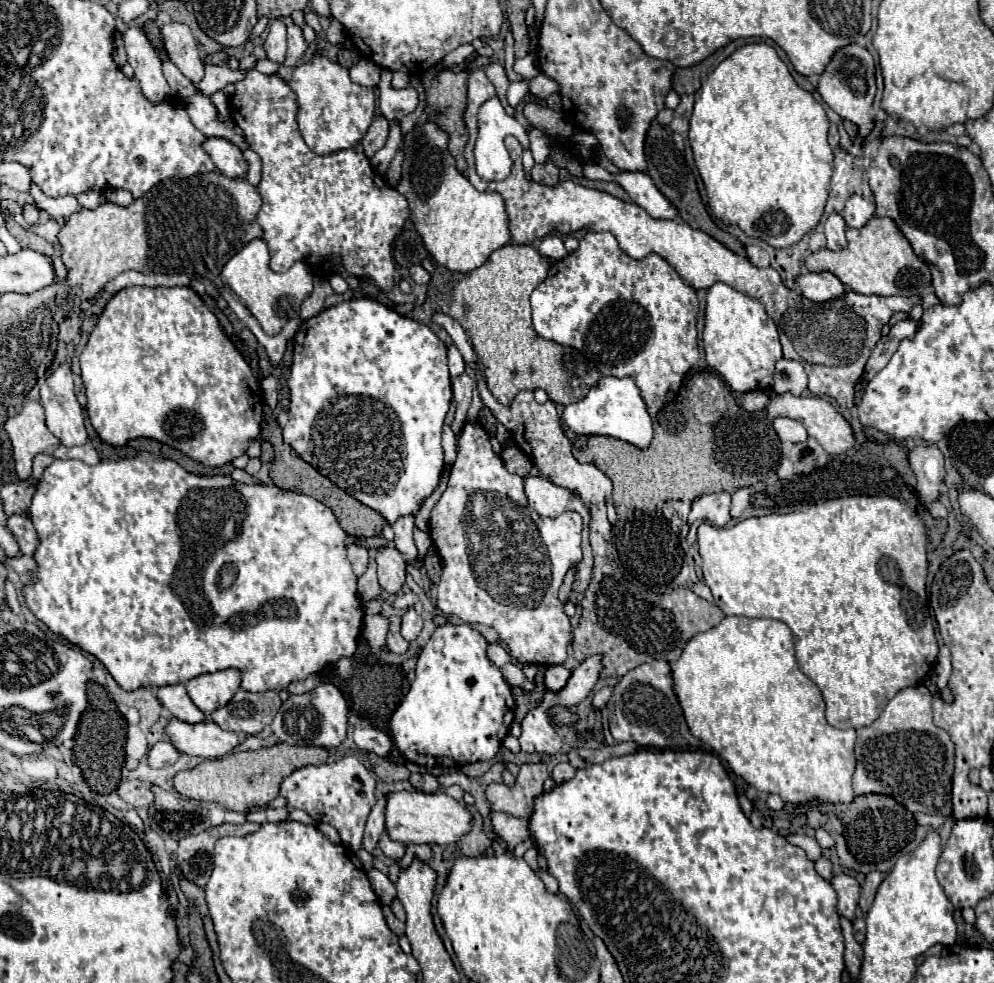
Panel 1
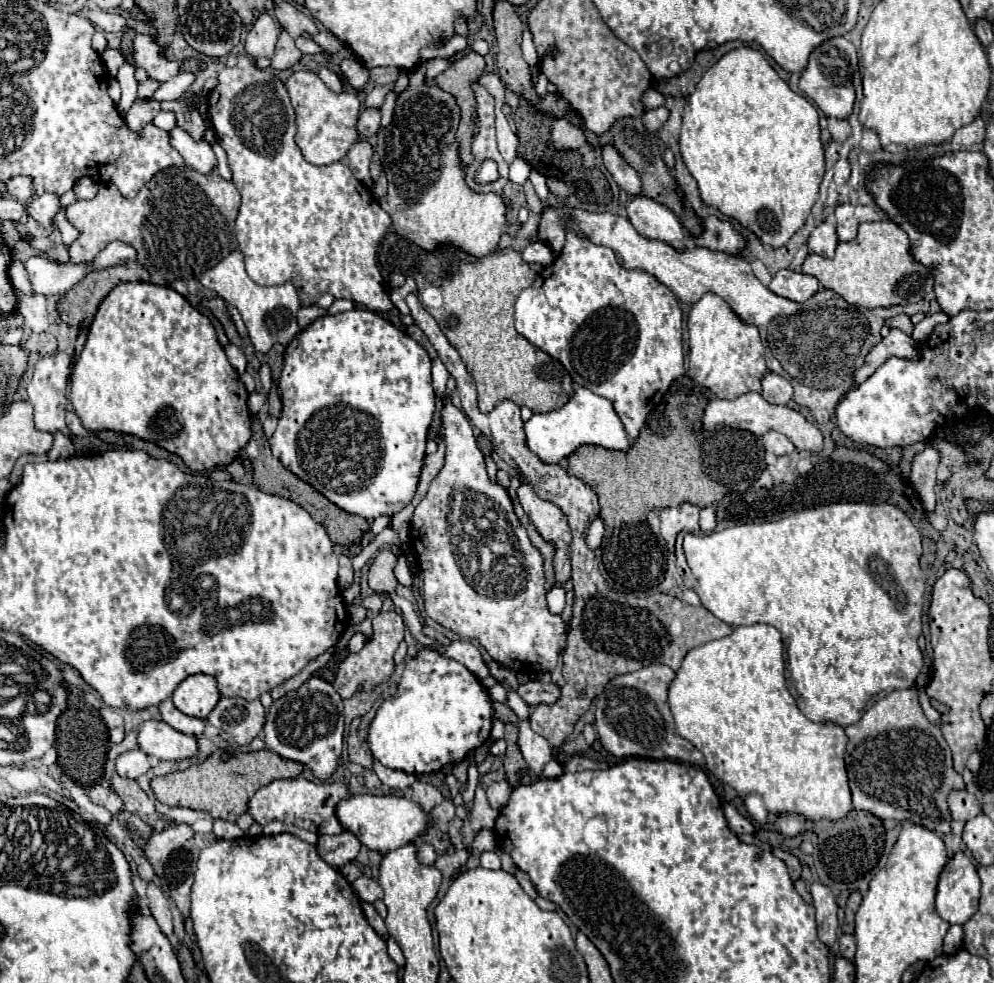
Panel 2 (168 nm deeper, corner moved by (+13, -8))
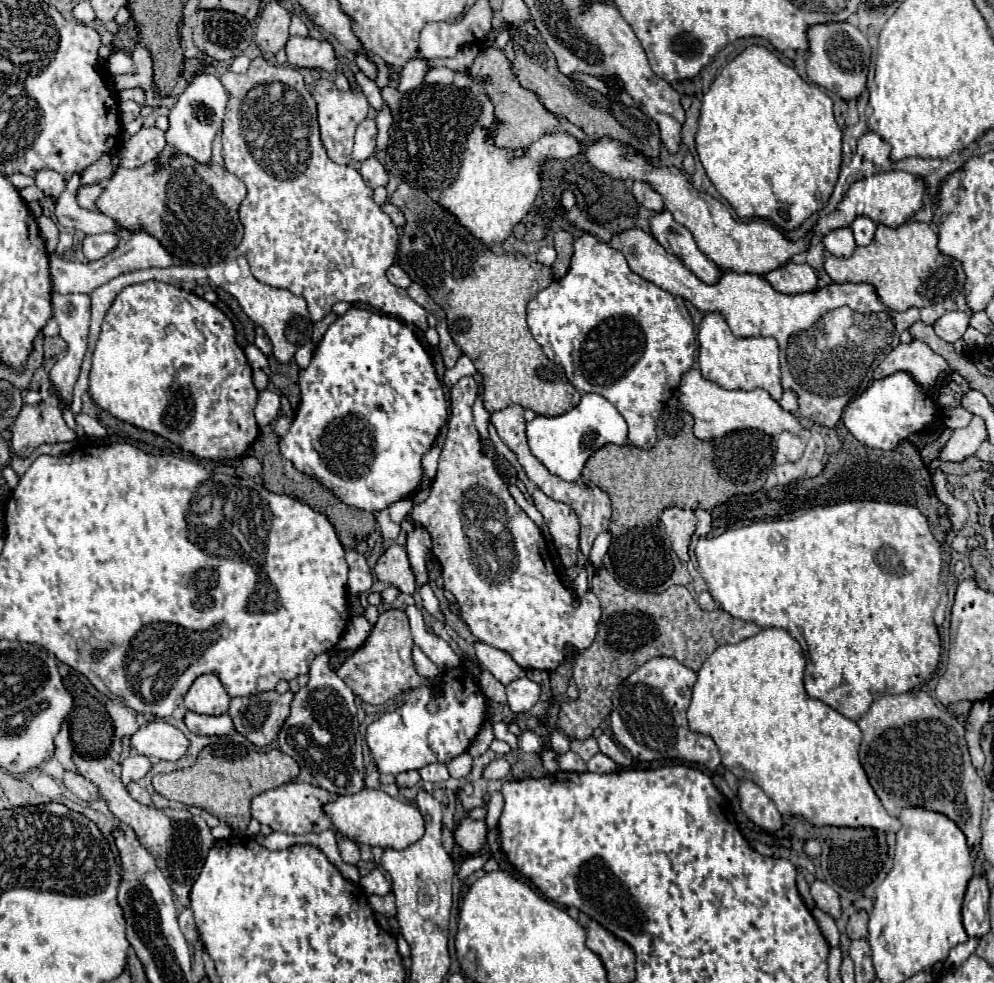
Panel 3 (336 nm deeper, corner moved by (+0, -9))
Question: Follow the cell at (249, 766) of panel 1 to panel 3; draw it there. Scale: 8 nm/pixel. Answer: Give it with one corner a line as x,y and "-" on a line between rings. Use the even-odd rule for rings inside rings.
222,742
206,746
198,754
196,764
192,768
154,776
152,786
158,794
162,794
168,800
176,800
186,806
198,806
210,812
212,816
216,816
220,822
226,822
230,828
246,830
252,818
250,816
252,798
286,782
292,782
298,776
298,772
300,766
296,764
296,760
280,750
270,750
270,752
250,750
242,758
238,744

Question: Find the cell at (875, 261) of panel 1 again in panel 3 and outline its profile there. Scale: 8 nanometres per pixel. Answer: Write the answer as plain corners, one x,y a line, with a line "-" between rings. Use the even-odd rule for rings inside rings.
908,220
896,228
878,224
872,244
856,248
850,258
828,256
824,270
834,284
870,284
876,290
880,302
896,312
908,310
912,306
932,306
952,298
954,294
960,294
964,284
964,270
960,262
940,254
936,242
936,232
932,232
932,226
924,222

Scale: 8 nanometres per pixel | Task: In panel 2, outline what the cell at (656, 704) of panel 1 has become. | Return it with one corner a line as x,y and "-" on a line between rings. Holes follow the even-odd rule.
647,665
639,671
611,679
597,699
595,727
601,745
615,757
643,759
677,759
703,767
705,759
687,739
675,733
675,723
667,705
667,689
675,679
675,671
667,665

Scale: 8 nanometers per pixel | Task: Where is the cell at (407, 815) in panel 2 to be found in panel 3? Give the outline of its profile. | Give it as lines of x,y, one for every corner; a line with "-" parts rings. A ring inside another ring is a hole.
364,788
352,796
338,796
336,802
330,802
328,806
324,806
324,810
332,818
336,830
358,844
404,850
410,844
418,842
424,834
424,818
420,810
414,804
396,800
382,790

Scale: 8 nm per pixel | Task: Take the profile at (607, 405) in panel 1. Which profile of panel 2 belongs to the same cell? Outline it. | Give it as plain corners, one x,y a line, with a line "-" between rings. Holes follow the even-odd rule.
577,389
567,405
557,411
533,415
529,421
525,421
523,429
529,451
535,453
543,463
561,463
561,459
567,459
577,447
589,443
617,451
629,449
629,437
613,409
613,403
589,389

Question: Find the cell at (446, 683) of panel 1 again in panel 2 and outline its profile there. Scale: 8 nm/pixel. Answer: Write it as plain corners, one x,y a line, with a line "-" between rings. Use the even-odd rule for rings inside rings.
421,649
413,659
405,663
401,681
397,685
397,693
383,701
377,709
369,733
367,743
371,749
373,759
377,759
381,765
389,769
399,769
411,775
423,775
439,771
445,765
461,763
469,751
477,749
483,741
489,739
491,733
491,699
483,685
477,681
477,677
461,663
439,655
433,649

